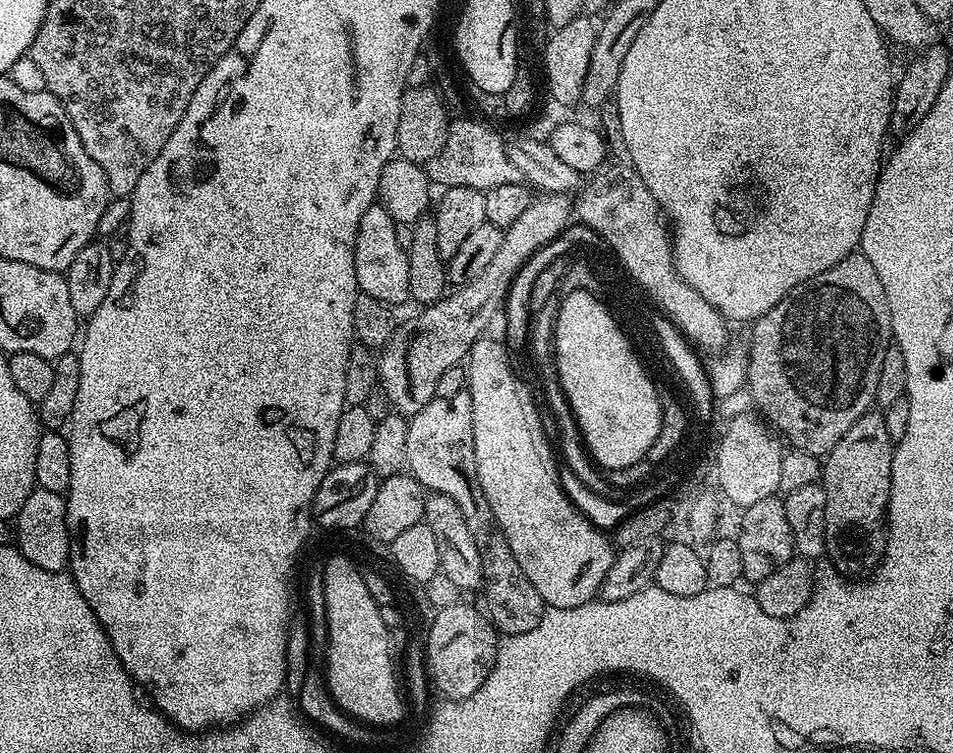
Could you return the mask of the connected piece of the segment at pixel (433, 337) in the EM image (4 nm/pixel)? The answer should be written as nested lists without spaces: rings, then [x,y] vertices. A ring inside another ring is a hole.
[[[540,194],[533,199],[530,206],[514,221],[514,226],[503,229],[504,237],[502,246],[498,246],[498,254],[494,254],[494,262],[482,270],[482,274],[470,284],[459,285],[455,290],[449,291],[443,299],[435,304],[429,304],[417,316],[412,316],[408,321],[397,323],[390,342],[385,344],[378,352],[378,367],[380,378],[379,391],[386,394],[389,405],[397,413],[405,418],[411,418],[422,406],[426,406],[431,400],[436,399],[438,390],[438,378],[442,378],[445,370],[457,367],[467,357],[472,345],[481,339],[484,327],[491,322],[501,311],[505,300],[511,290],[512,280],[522,269],[522,266],[540,248],[546,246],[552,240],[556,240],[566,231],[574,220],[574,204],[567,195]]]

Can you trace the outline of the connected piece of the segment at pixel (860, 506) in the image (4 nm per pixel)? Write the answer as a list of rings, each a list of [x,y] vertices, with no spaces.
[[[879,411],[865,412],[846,434],[829,450],[822,466],[822,483],[826,494],[826,542],[827,559],[832,559],[835,571],[845,578],[864,578],[876,571],[881,556],[888,545],[886,517],[892,485],[892,454],[894,441],[886,430],[883,415]]]

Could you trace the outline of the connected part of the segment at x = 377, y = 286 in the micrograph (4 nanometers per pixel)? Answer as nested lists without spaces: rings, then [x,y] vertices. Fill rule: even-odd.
[[[379,202],[368,207],[366,214],[358,222],[358,234],[352,249],[354,250],[354,274],[357,289],[370,298],[378,298],[383,304],[397,306],[409,299],[408,250],[405,241],[400,241],[401,229],[396,220],[386,214]]]

